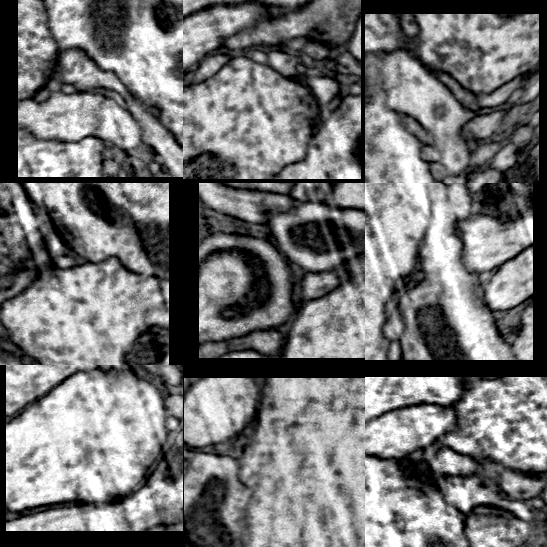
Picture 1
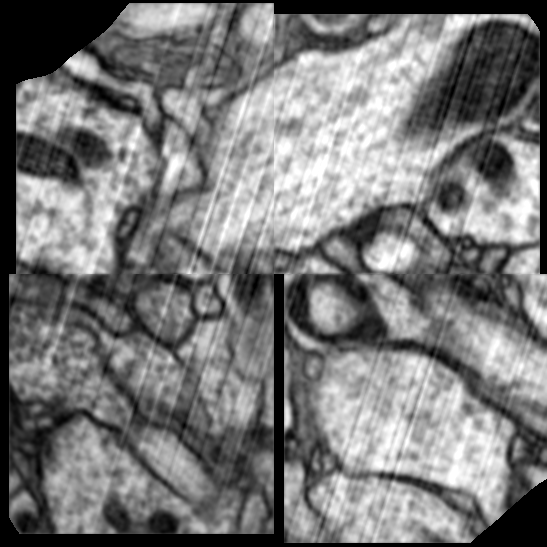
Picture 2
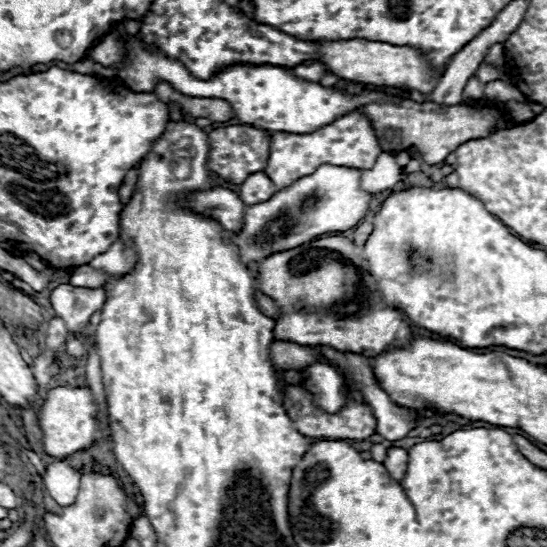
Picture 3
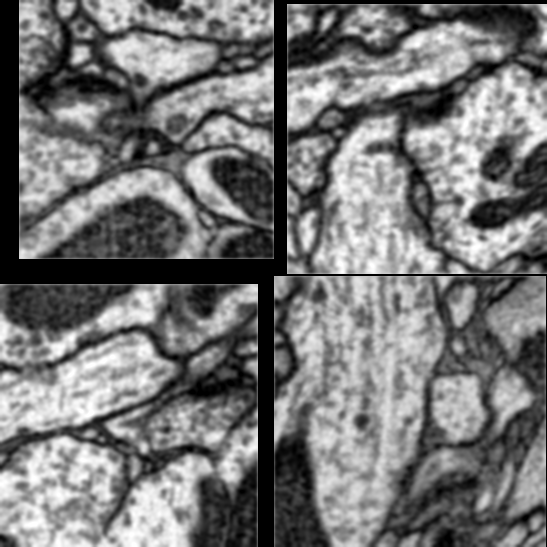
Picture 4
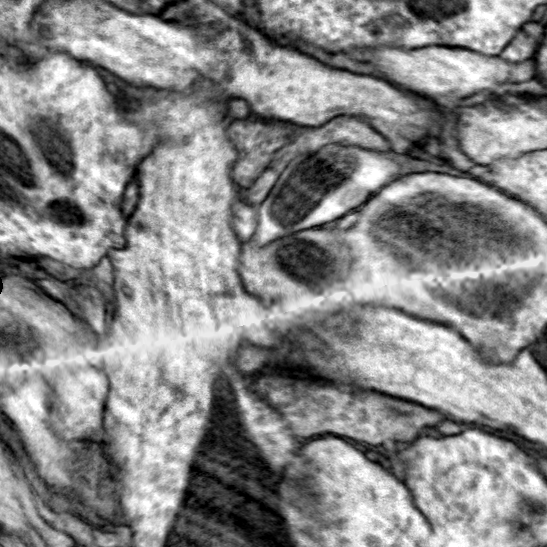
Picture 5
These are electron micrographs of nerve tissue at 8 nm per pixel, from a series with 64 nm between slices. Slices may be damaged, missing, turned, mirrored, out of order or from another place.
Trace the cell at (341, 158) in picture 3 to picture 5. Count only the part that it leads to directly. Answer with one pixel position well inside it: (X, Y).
(350, 131)

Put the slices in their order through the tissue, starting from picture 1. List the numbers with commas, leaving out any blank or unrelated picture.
1, 2, 3, 4, 5

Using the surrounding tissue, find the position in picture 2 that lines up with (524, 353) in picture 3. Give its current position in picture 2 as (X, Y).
(507, 410)

